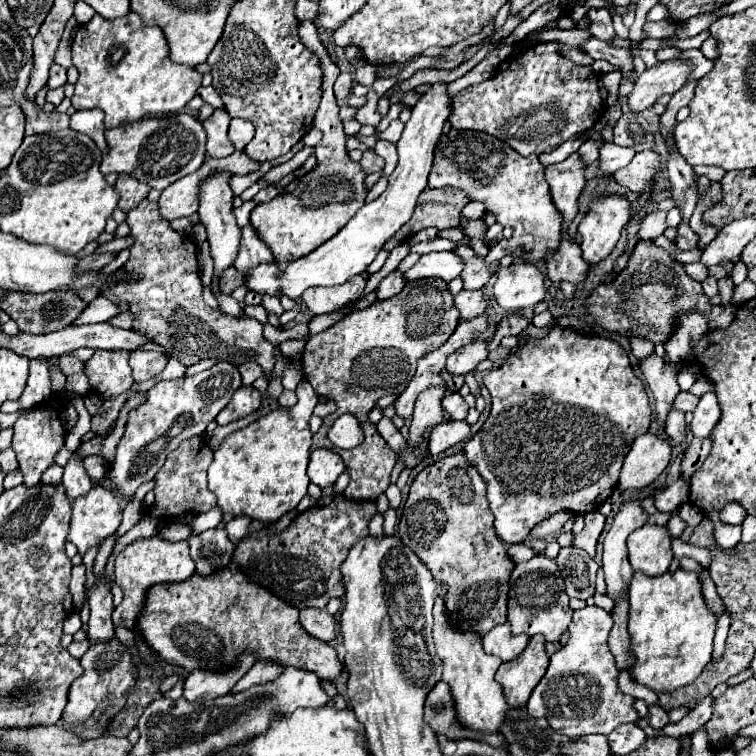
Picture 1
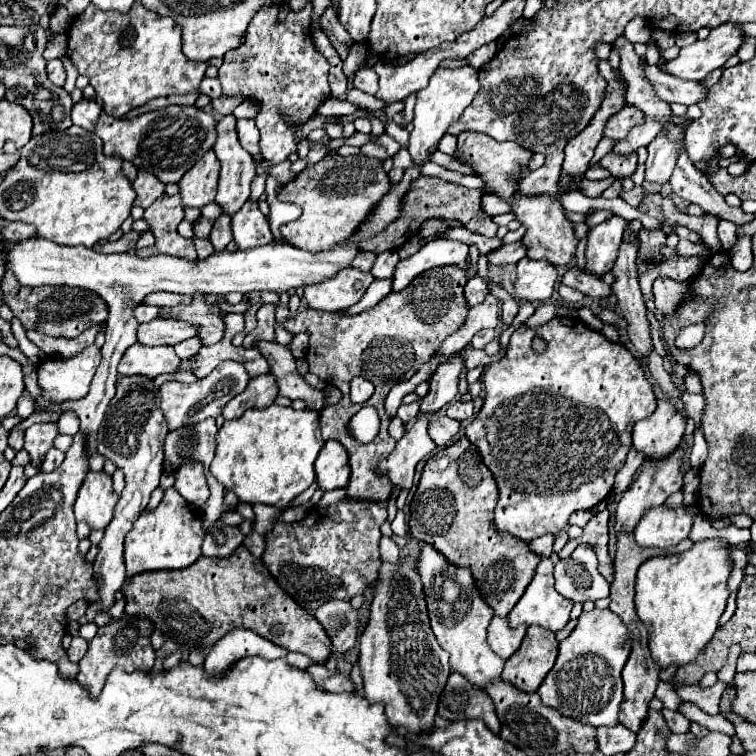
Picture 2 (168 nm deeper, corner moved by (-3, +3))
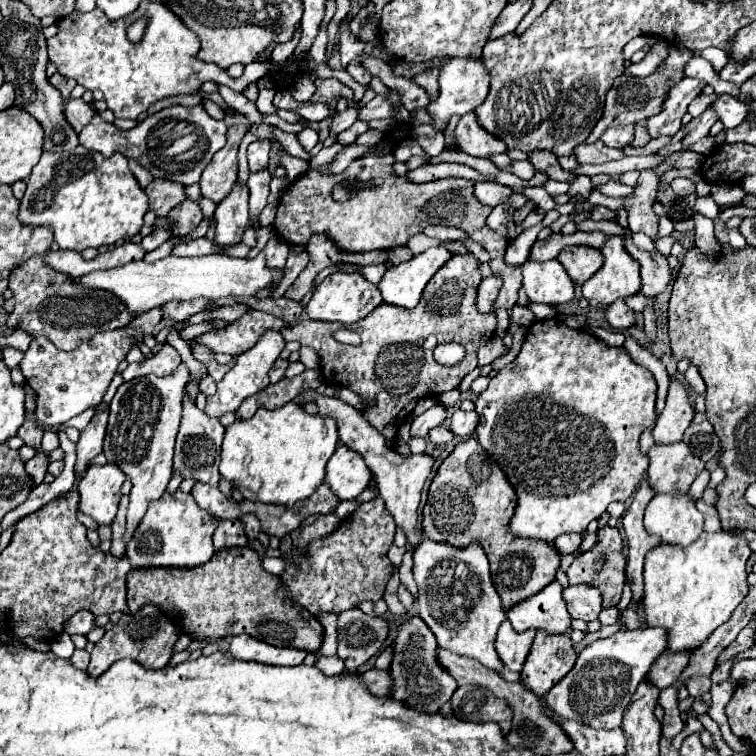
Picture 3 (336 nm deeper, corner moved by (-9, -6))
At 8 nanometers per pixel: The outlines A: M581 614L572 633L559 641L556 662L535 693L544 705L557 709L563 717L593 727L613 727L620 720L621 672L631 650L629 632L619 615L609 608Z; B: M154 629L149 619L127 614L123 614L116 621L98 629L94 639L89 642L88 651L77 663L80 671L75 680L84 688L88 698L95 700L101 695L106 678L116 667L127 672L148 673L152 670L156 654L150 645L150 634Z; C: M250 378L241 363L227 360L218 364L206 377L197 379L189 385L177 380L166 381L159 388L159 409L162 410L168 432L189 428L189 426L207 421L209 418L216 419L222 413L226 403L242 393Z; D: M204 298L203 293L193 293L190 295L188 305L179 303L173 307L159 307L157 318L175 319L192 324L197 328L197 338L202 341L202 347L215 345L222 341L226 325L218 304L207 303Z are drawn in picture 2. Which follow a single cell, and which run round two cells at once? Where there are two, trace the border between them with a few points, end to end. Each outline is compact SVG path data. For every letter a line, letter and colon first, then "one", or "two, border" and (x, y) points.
A: one
B: one
C: one
D: one

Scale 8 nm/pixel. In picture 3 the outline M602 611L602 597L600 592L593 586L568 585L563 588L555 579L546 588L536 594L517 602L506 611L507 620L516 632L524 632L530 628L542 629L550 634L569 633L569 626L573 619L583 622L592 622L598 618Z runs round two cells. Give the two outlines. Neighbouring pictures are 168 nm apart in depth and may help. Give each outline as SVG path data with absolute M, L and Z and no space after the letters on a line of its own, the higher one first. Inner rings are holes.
M555 579L546 588L517 602L506 611L507 620L516 632L530 628L542 629L550 634L569 633L572 617L562 599L563 587Z
M568 585L563 588L562 599L572 619L589 623L596 620L602 611L602 597L593 586Z

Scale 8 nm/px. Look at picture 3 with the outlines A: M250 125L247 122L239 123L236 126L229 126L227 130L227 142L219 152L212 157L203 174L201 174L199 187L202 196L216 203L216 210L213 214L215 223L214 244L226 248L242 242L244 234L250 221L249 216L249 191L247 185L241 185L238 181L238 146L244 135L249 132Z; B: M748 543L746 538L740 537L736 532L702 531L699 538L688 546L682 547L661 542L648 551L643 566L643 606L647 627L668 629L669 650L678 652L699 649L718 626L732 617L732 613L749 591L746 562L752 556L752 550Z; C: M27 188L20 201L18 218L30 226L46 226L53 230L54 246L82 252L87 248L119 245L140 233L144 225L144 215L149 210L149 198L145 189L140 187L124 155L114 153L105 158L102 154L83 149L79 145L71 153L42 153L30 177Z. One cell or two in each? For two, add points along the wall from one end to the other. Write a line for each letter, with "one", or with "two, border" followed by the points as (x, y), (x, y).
A: two, border (237, 181), (227, 193), (217, 205)
B: one
C: one

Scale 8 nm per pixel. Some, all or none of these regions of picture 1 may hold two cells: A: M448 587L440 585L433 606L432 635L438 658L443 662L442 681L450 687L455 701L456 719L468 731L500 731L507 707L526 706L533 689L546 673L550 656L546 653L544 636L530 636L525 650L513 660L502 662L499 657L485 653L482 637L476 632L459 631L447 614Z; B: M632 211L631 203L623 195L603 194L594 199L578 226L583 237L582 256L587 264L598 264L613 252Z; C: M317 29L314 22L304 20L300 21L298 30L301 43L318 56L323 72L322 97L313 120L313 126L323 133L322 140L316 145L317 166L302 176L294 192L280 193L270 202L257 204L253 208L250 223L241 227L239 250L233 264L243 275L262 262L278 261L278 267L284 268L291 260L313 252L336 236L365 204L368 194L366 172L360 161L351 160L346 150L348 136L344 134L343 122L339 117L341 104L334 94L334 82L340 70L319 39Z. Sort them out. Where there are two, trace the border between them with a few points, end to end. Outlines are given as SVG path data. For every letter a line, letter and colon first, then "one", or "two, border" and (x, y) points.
A: two, border (502, 662), (495, 672), (495, 680), (500, 685), (508, 706)
B: one
C: two, border (249, 223), (268, 245), (274, 260)

